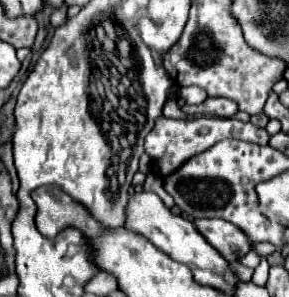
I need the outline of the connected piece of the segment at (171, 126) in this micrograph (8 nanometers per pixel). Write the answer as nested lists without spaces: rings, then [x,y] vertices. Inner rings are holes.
[[[159,117],[155,121],[155,129],[145,137],[145,153],[153,161],[153,171],[161,177],[173,173],[179,165],[183,165],[187,159],[207,151],[221,139],[241,139],[257,145],[267,145],[269,135],[265,129],[255,127],[253,123],[243,123],[237,119],[221,119],[221,117],[193,117],[193,119],[167,119]]]

